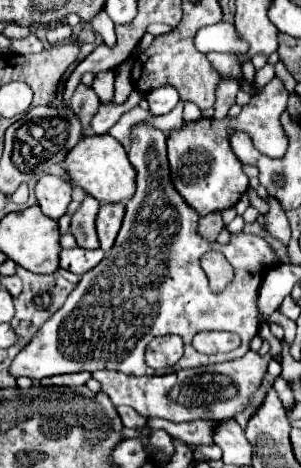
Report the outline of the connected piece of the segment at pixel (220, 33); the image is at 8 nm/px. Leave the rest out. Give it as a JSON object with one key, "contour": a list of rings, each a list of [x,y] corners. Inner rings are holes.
{"contour":[[[215,23],[215,25],[207,25],[203,29],[197,31],[195,35],[195,47],[201,53],[227,53],[233,57],[241,57],[243,59],[243,75],[247,81],[255,79],[255,67],[251,65],[251,61],[247,61],[247,41],[243,41],[237,35],[235,25],[231,23]]]}

